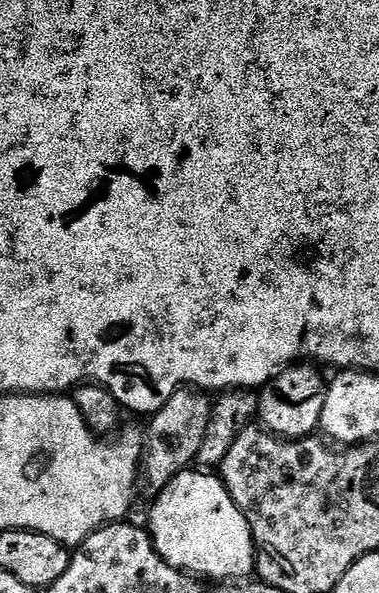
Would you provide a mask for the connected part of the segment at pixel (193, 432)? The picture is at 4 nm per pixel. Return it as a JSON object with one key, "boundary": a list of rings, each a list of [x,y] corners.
{"boundary":[[[194,388],[177,390],[149,419],[150,427],[144,430],[142,447],[141,477],[151,486],[154,492],[163,490],[167,484],[183,470],[195,465],[200,443],[204,441],[204,431],[208,428],[208,416],[212,402],[205,393]]]}

